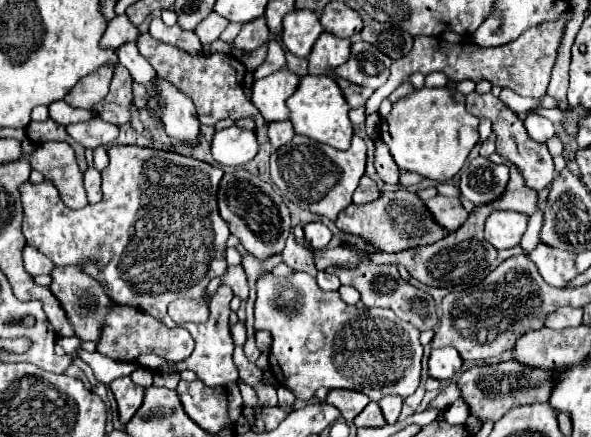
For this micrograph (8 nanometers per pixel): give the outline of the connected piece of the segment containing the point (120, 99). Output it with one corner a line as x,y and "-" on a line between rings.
116,65
114,77
110,83
108,95
92,107
92,113
102,121
122,125
130,121
130,103
132,103
132,77
124,65

